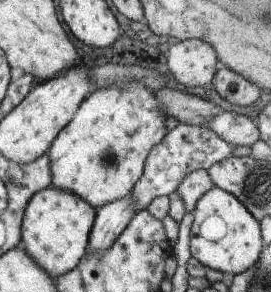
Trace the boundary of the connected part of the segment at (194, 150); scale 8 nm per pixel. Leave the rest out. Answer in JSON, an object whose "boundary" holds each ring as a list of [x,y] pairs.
{"boundary":[[[181,122],[174,130],[166,133],[164,140],[152,149],[145,162],[144,176],[137,182],[132,195],[137,212],[147,210],[147,206],[160,196],[170,196],[177,191],[182,181],[194,171],[213,168],[232,155],[234,146],[229,145],[220,135],[202,126],[192,126]]]}

